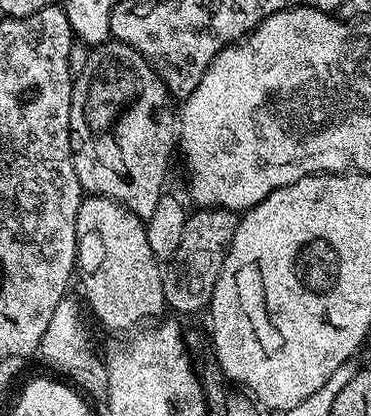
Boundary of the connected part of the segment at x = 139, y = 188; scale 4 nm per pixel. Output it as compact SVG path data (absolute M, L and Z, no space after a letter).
M110 39L102 45L88 50L89 58L81 65L81 70L76 70L71 91L71 119L69 120L69 138L71 139L71 151L75 163L75 175L79 175L79 183L86 194L94 197L106 197L112 201L118 201L123 207L127 207L136 217L148 219L155 211L159 199L166 192L165 180L169 177L169 160L175 157L175 105L169 96L167 87L159 79L159 75L151 67L151 63L142 53L135 51L127 43Z

